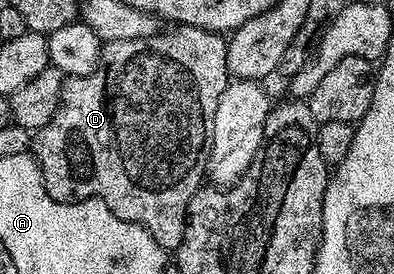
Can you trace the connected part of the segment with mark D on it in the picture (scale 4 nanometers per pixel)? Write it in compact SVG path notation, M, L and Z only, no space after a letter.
M185 26L167 30L149 37L133 37L133 41L103 43L99 52L99 70L88 75L68 78L64 82L57 113L53 113L49 125L34 132L33 154L39 162L43 184L49 197L53 197L59 203L81 199L100 199L117 217L144 227L153 237L153 241L161 245L163 251L174 253L179 250L181 237L185 233L189 201L205 183L207 151L211 147L213 137L213 117L217 113L217 101L221 101L221 93L227 88L229 76L227 74L227 39L220 32Z

